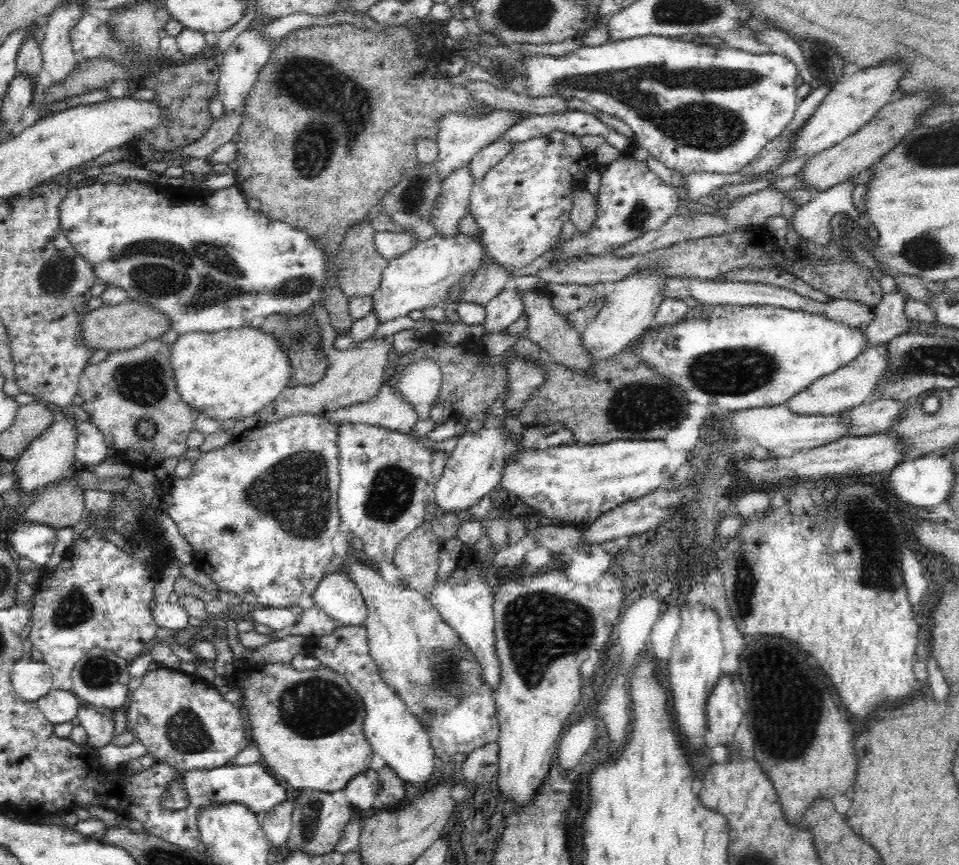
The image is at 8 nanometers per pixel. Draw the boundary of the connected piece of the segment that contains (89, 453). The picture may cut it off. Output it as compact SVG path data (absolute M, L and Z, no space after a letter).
M71 412L58 413L58 418L70 421L78 437L74 450L74 458L80 464L100 464L107 456L107 447L104 436L95 426Z

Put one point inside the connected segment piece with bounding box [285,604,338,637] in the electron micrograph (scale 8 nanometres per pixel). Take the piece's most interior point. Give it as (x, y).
(314, 621)

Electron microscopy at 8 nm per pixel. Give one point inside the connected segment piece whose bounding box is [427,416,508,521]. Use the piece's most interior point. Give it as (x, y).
(473, 470)

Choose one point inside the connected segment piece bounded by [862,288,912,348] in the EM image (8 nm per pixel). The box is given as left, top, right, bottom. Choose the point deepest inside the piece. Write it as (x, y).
(889, 320)

